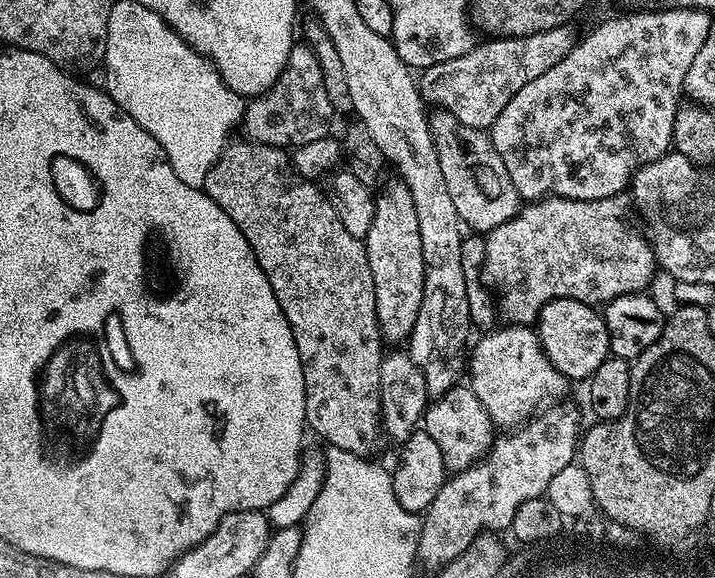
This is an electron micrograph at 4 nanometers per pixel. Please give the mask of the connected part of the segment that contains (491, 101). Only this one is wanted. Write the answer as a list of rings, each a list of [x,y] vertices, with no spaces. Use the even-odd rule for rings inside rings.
[[[565,26],[529,36],[485,39],[485,44],[484,41],[477,43],[466,54],[450,58],[450,62],[423,69],[418,80],[420,95],[429,105],[436,104],[432,106],[450,113],[459,124],[481,130],[491,129],[498,114],[506,110],[506,102],[510,102],[526,82],[534,82],[534,78],[558,66],[558,62],[570,54],[578,43],[574,29]]]

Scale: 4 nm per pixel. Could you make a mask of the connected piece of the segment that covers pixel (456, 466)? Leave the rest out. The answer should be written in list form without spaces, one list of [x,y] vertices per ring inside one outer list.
[[[468,386],[454,387],[433,399],[423,415],[422,428],[434,438],[434,442],[438,442],[438,450],[444,455],[444,467],[452,474],[467,472],[479,465],[487,457],[494,439],[493,422]]]

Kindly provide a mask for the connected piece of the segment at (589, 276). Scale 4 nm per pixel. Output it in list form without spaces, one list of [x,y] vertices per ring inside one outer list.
[[[549,196],[521,207],[514,218],[502,222],[493,232],[484,236],[486,258],[483,277],[489,289],[498,297],[498,312],[509,325],[535,325],[540,311],[551,300],[581,300],[583,304],[603,306],[609,300],[631,292],[644,292],[652,275],[658,272],[656,254],[647,236],[636,232],[620,215],[624,208],[619,199],[571,200]]]

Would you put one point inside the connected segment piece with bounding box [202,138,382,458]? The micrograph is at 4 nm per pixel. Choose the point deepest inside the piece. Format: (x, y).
(320, 273)

